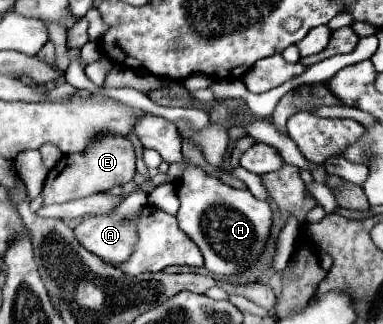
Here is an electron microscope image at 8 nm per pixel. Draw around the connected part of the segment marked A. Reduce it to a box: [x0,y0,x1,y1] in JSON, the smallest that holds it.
[75,191,147,265]

